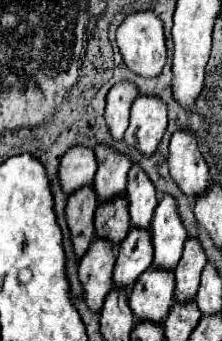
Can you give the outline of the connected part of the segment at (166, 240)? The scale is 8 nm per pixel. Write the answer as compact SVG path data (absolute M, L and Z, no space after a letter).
M164 195L154 211L152 241L154 241L154 267L174 269L180 261L186 241L186 229L178 215L178 205L172 195Z

